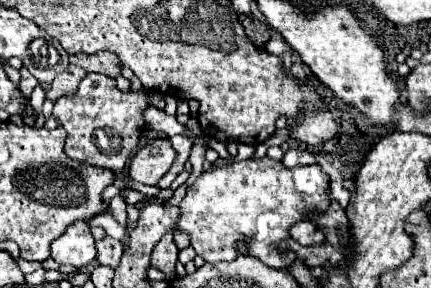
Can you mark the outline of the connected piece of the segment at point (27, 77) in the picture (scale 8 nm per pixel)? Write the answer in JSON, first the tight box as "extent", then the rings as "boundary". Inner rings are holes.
{"extent":[19,67,37,99],"boundary":[[[23,67],[21,69],[21,85],[19,85],[19,89],[21,89],[21,93],[29,99],[31,97],[31,91],[35,89],[35,85],[37,85],[37,79]]]}

